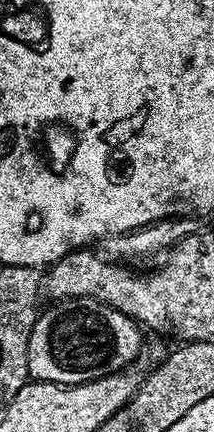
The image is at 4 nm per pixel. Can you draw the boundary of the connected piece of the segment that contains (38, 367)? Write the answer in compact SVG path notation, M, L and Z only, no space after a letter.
M71 297L64 301L54 301L51 304L51 309L43 308L39 312L36 323L32 327L32 335L28 339L28 371L30 377L35 381L51 381L57 385L79 385L80 383L88 383L89 381L95 381L101 377L107 377L113 373L120 373L123 369L133 366L134 361L143 352L142 349L142 333L143 330L132 320L131 317L125 317L120 311L116 311L111 305L105 305L99 301L94 301L90 297Z

